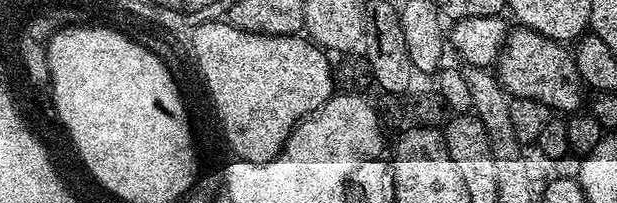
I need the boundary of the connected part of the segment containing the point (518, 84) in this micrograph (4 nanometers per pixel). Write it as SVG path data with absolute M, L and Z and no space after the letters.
M512 27L497 61L497 79L504 92L515 98L536 100L559 114L578 113L585 104L585 85L574 55L563 48L566 47L560 41L550 40L532 28Z

